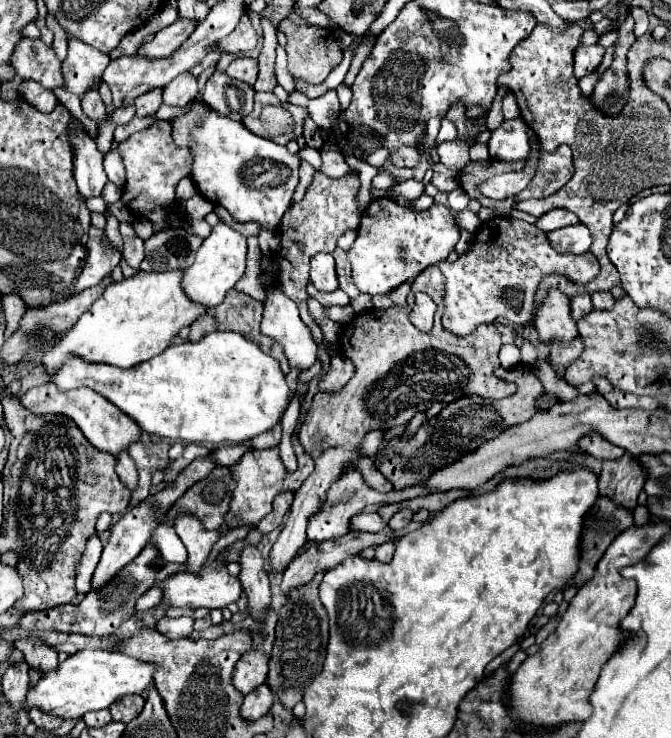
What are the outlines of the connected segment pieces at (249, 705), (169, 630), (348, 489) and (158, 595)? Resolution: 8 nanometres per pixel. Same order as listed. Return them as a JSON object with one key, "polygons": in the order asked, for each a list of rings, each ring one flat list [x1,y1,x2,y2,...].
{"polygons":[[[263,683,261,687,257,687,255,691,251,691,249,695,245,695,245,701,241,705,241,715,245,719,259,719,261,715,265,715,273,705,273,691,269,689,267,683]],[[163,617,157,623,157,631,161,631,169,639,183,639,193,633,193,619,191,617,179,617,179,619,169,619]],[[347,468,341,475,341,479,333,481,333,487,329,487,327,491,327,499,325,503,321,505,321,511,317,511,317,515,309,517,309,523,307,523,307,537,311,541,327,541,327,539,337,539,337,537,343,537,349,529,349,521,353,515,357,515,363,507,367,505,385,505,385,503,395,503,395,501,405,501,405,499,413,499,413,497,423,497,423,491,419,487,411,487,411,489,401,489,401,491,391,491,391,493,379,493,371,487,365,485,361,473,353,468]],[[155,586,149,589,143,595,140,597,135,604,135,611,136,612,143,612,146,611,152,607,155,607,155,605,158,605,158,603,162,599,162,589,161,586]]]}

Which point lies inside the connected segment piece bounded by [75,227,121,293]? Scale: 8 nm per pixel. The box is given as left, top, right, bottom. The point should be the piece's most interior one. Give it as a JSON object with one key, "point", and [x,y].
{"point":[101,260]}

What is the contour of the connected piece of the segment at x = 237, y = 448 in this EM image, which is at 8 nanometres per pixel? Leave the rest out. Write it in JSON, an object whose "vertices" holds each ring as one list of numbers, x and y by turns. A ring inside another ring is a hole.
{"vertices":[[241,443,241,445,221,445,219,449,213,451,213,457,215,457,215,461,219,465,227,465,227,467,231,468,233,463,237,463,241,459,241,455,245,455,245,451,252,449,245,443]]}

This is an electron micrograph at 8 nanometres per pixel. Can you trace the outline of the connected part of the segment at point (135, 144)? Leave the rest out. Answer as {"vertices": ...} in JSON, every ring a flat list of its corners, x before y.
{"vertices":[[155,121,147,129,133,133,129,139,119,143,117,147,123,165,127,169,127,183,123,187,123,201,135,215,143,215,153,223,155,231,163,231,167,227,165,219,173,211,169,207,175,205,175,187,177,183,189,175,191,157,185,149,179,149,171,143,171,123]]}

